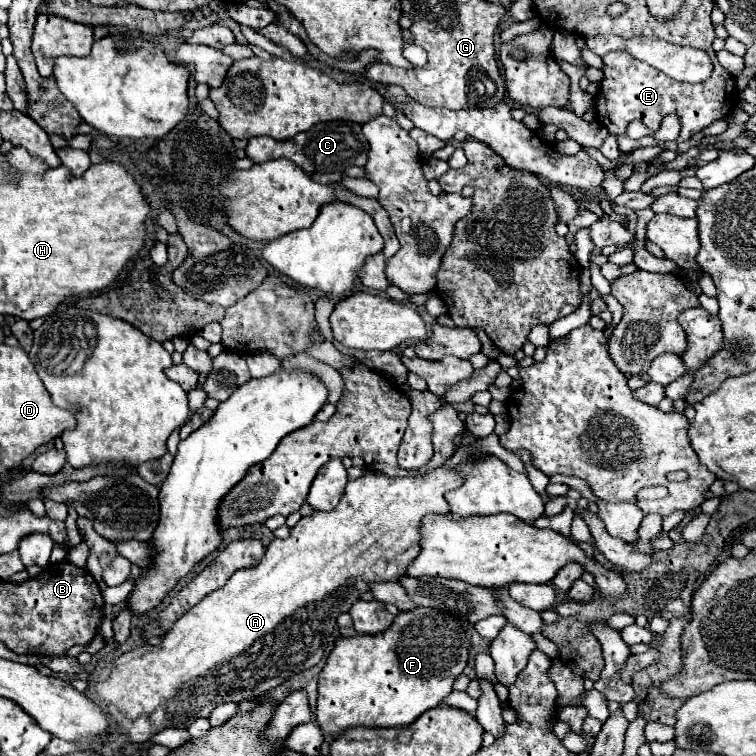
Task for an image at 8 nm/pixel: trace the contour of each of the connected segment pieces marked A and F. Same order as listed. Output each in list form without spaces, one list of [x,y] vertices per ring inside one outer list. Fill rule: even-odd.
[[[434,468],[428,474],[422,476],[406,476],[406,478],[390,478],[384,476],[380,472],[366,472],[364,476],[360,476],[358,480],[352,480],[346,484],[346,492],[340,500],[340,504],[330,510],[330,512],[314,512],[312,516],[302,518],[290,532],[290,536],[286,540],[274,538],[268,548],[266,554],[262,558],[262,562],[254,568],[248,570],[238,570],[232,574],[232,578],[226,582],[226,586],[222,586],[216,592],[210,592],[202,602],[198,602],[198,606],[194,606],[192,610],[188,610],[184,616],[180,616],[180,620],[176,620],[174,628],[162,638],[160,646],[142,646],[136,648],[132,652],[122,654],[116,662],[108,664],[106,668],[102,668],[100,676],[98,676],[98,696],[108,704],[110,708],[110,716],[114,718],[114,722],[118,724],[118,728],[122,728],[128,736],[132,736],[132,742],[144,742],[150,740],[154,734],[162,732],[164,728],[188,728],[188,724],[196,718],[208,718],[212,708],[224,702],[238,702],[238,700],[252,700],[256,696],[264,696],[264,692],[274,690],[276,686],[280,686],[282,682],[286,682],[292,674],[308,670],[312,666],[316,666],[322,656],[324,650],[328,646],[328,638],[332,636],[334,628],[336,628],[336,618],[344,612],[350,610],[350,606],[360,598],[362,592],[368,590],[368,582],[398,582],[398,578],[404,574],[404,568],[408,568],[408,564],[420,554],[420,520],[426,514],[450,514],[448,502],[444,500],[444,494],[448,490],[458,488],[464,482],[462,476],[458,476],[452,468]]]
[[[422,606],[400,612],[380,636],[338,638],[318,676],[316,724],[330,736],[352,726],[412,724],[452,692],[454,680],[468,664],[468,650],[468,632],[456,616]]]

